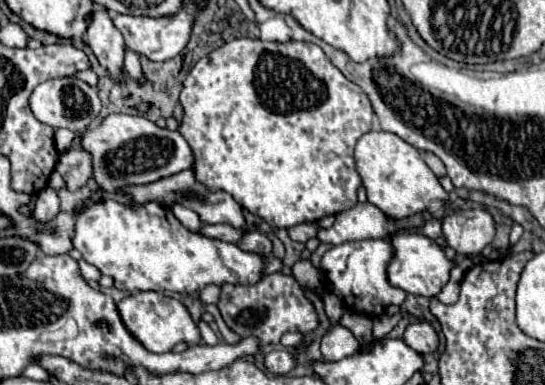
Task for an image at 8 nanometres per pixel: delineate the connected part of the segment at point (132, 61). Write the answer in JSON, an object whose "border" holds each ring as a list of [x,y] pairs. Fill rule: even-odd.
{"border":[[[126,51],[126,71],[134,81],[144,85],[146,79],[144,79],[144,73],[142,73],[142,67],[140,67],[140,57],[132,51]]]}

